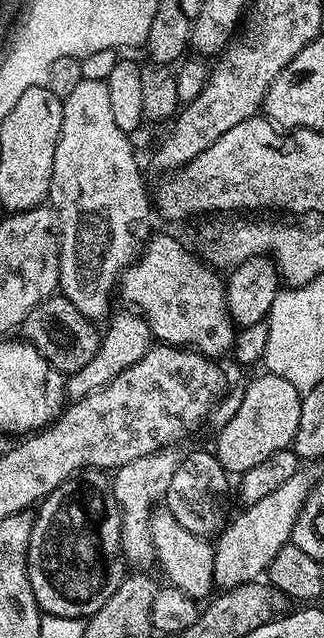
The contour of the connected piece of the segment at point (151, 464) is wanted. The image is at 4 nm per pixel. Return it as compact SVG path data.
M176 450L156 452L153 456L134 458L134 462L126 462L126 466L115 469L114 475L111 477L112 493L120 507L120 517L122 518L120 551L123 559L129 565L137 564L135 566L137 569L147 569L147 564L150 562L152 564L156 560L156 550L154 542L151 540L151 516L154 505L170 486L170 478L181 459L181 453L176 453Z

